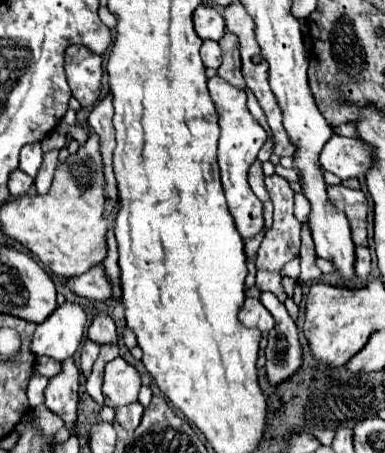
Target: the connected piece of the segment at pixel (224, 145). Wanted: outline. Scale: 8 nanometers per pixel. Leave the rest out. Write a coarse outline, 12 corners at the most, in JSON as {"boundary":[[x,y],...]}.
{"boundary":[[219,75],[209,93],[221,117],[217,157],[241,237],[263,229],[247,171],[267,139],[243,89]]}

